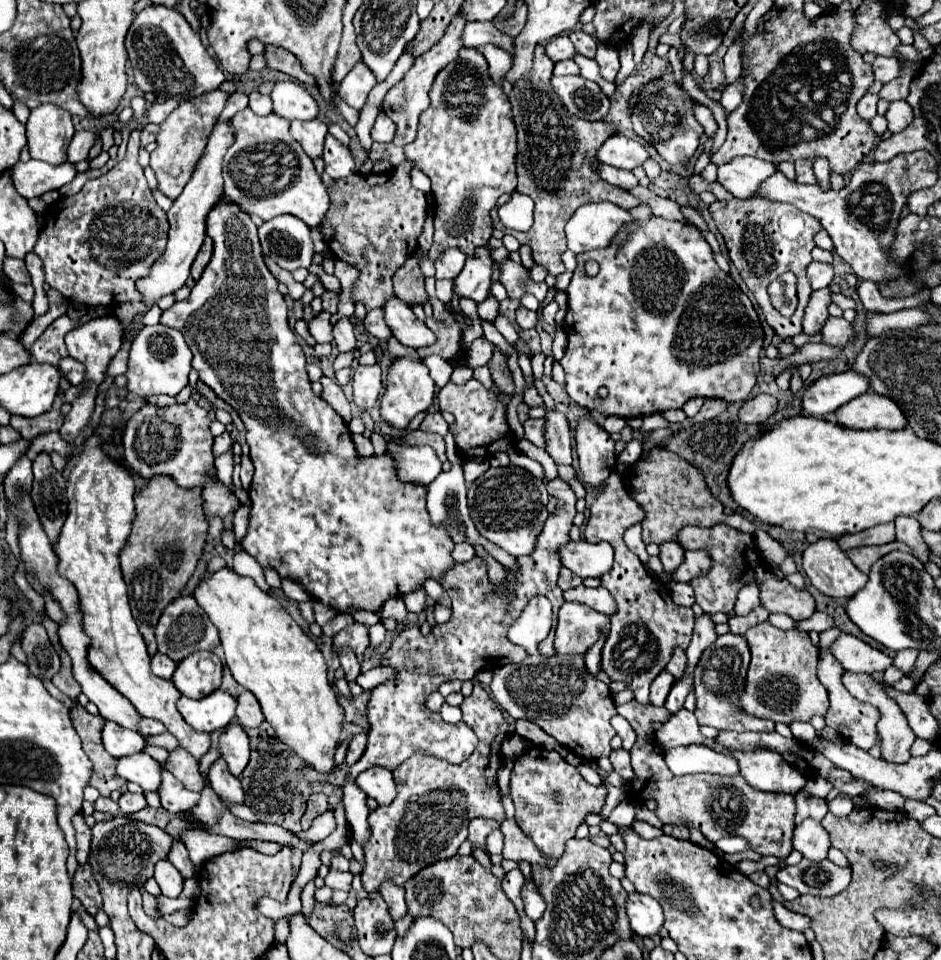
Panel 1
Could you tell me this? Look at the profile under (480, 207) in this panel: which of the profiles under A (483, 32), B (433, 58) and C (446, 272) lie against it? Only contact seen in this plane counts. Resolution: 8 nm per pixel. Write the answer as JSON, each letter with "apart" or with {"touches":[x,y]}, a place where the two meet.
{"A":{"touches":[471,47]},"B":{"touches":[429,95]},"C":{"touches":[452,246]}}

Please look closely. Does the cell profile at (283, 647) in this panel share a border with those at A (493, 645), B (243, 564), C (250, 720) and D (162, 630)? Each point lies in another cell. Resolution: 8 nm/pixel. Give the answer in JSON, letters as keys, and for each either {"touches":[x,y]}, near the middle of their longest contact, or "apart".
{"A":{"touches":[322,772]},"B":{"touches":[251,578]},"C":{"touches":[257,702]},"D":{"touches":[208,617]}}

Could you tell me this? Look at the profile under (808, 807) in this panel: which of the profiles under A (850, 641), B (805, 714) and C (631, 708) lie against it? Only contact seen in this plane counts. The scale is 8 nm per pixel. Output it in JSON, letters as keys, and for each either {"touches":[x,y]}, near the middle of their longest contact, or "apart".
{"A":"apart","B":"apart","C":{"touches":[795,810]}}

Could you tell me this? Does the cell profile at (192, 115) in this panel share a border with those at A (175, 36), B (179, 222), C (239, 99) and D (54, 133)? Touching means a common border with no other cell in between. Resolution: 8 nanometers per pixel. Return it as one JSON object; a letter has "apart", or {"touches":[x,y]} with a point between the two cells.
{"A":{"touches":[199,95]},"B":{"touches":[196,162]},"C":{"touches":[223,109]},"D":"apart"}

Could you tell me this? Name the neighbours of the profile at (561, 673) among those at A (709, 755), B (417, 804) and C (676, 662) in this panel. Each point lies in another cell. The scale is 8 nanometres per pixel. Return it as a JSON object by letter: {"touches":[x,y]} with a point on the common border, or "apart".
{"A":"apart","B":{"touches":[496,702]},"C":"apart"}

